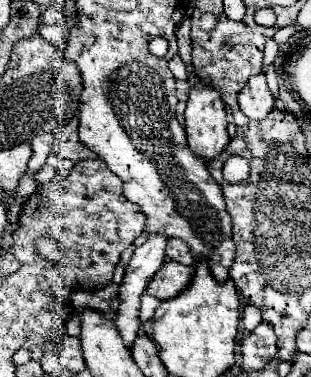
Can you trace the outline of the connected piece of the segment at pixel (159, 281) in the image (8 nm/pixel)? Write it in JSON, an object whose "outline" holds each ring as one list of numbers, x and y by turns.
{"outline":[[168,260,162,264,162,268,156,272,156,276,150,280,146,294,154,296,158,300,170,300,188,286,192,274,194,274,194,266,184,266,174,260]]}

